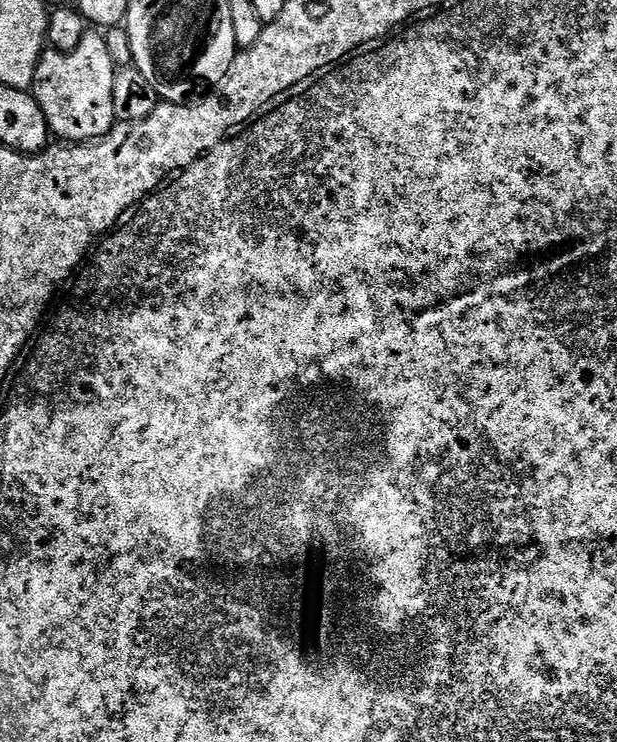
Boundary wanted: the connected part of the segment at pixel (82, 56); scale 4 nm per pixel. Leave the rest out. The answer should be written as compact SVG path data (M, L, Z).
M96 30L85 31L82 42L74 50L41 52L30 91L46 118L49 133L57 141L86 144L90 140L101 140L118 123L114 114L117 71L103 35Z

